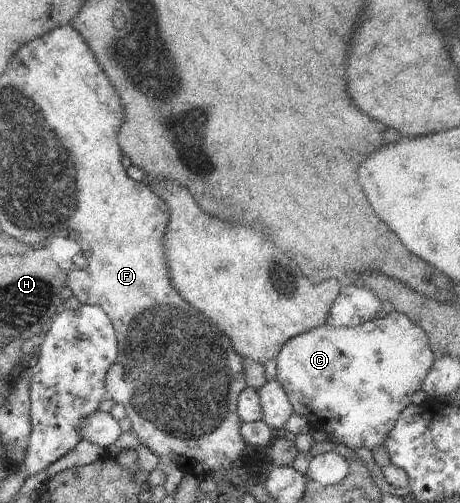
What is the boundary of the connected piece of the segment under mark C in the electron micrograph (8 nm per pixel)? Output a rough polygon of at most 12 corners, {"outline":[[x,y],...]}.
{"outline":[[393,311],[275,355],[293,412],[372,451],[434,358]]}

